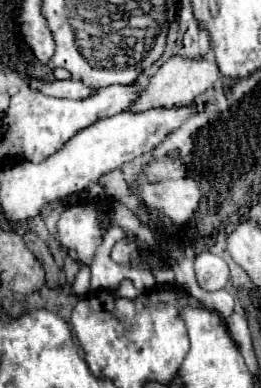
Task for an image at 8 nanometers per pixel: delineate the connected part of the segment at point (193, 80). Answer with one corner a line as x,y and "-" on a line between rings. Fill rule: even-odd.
171,57
149,79
147,87
131,103
129,111
147,111
149,107
185,107
185,103
193,103
197,95
211,89
217,79
219,79
219,73
217,73
217,65
213,59
193,61
193,59
185,59
185,57

